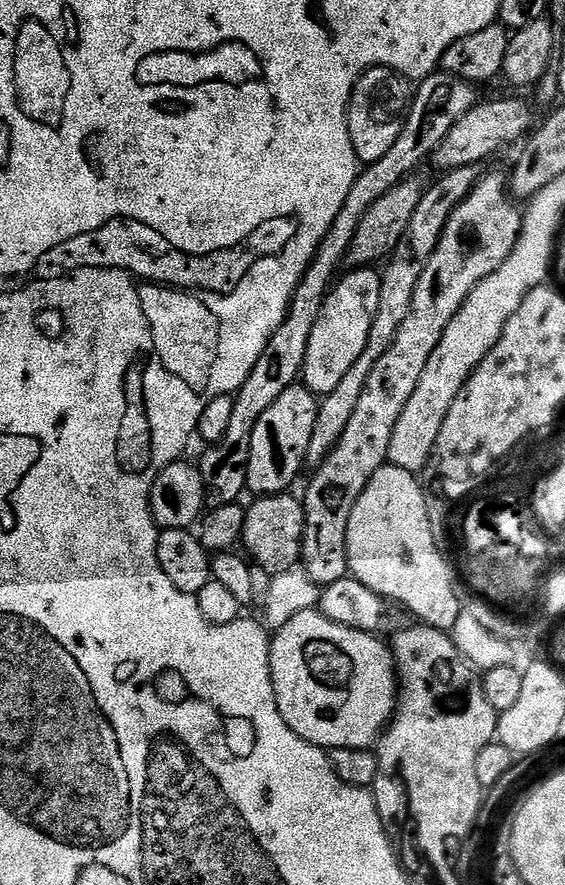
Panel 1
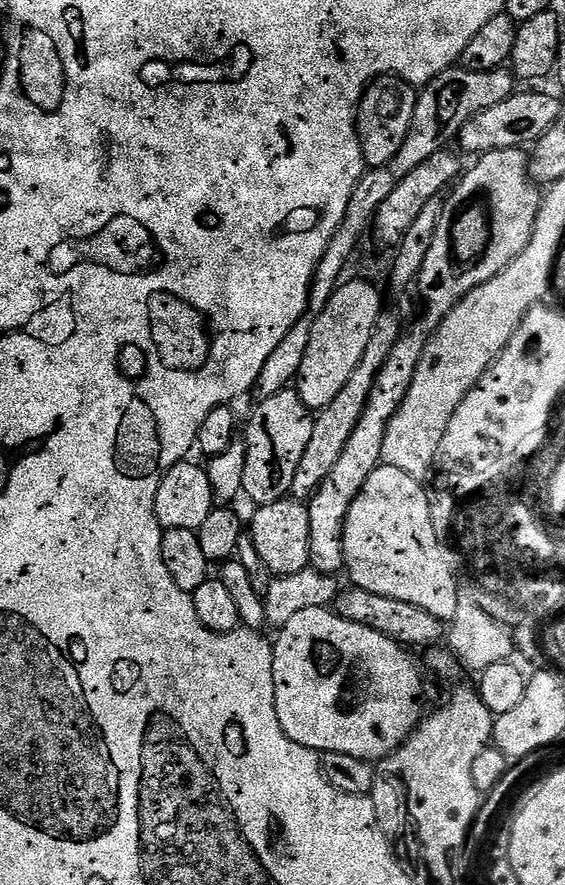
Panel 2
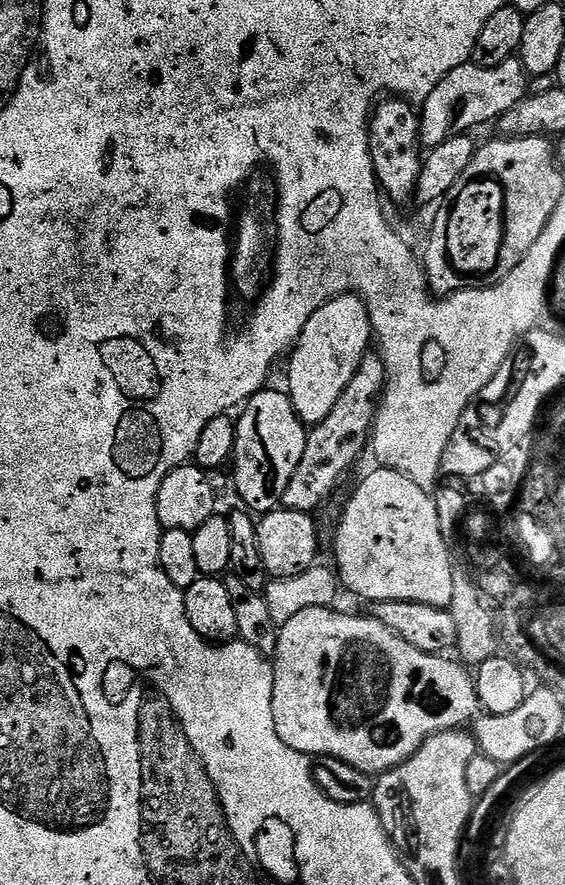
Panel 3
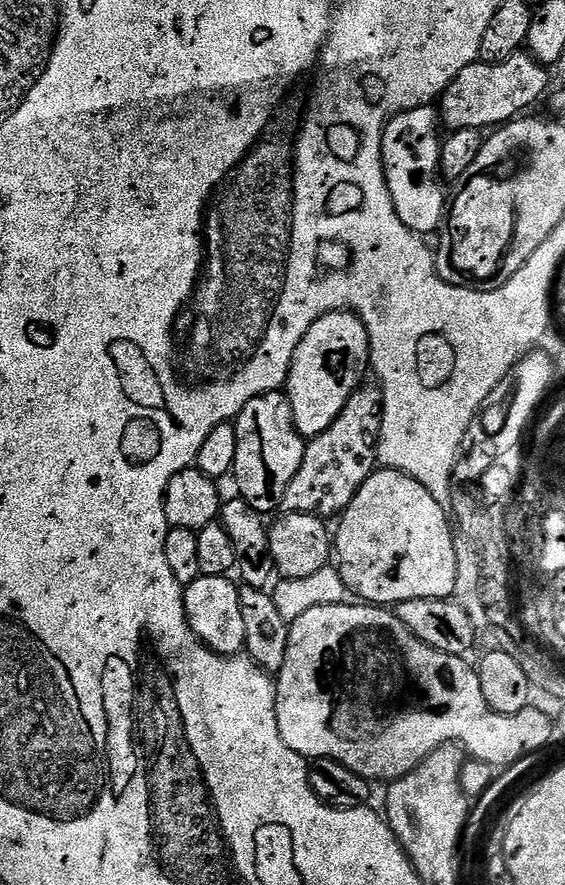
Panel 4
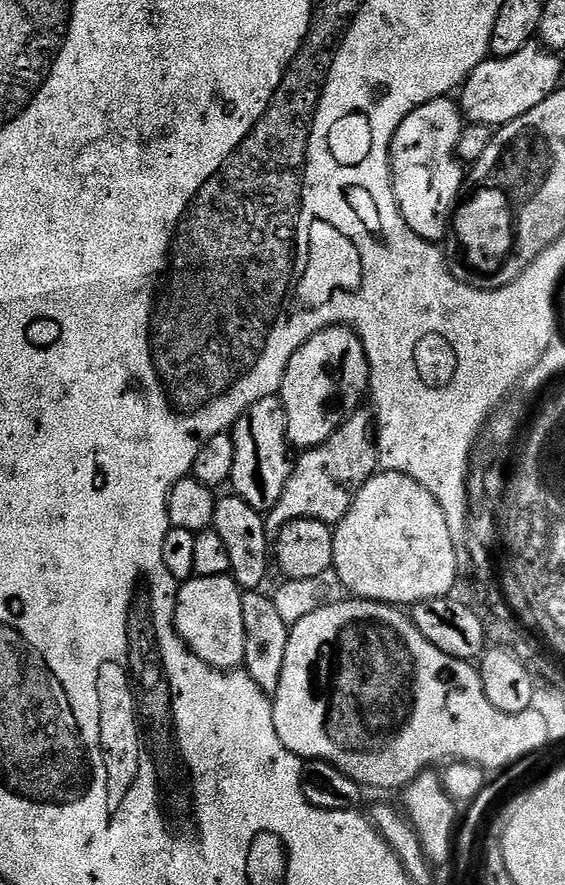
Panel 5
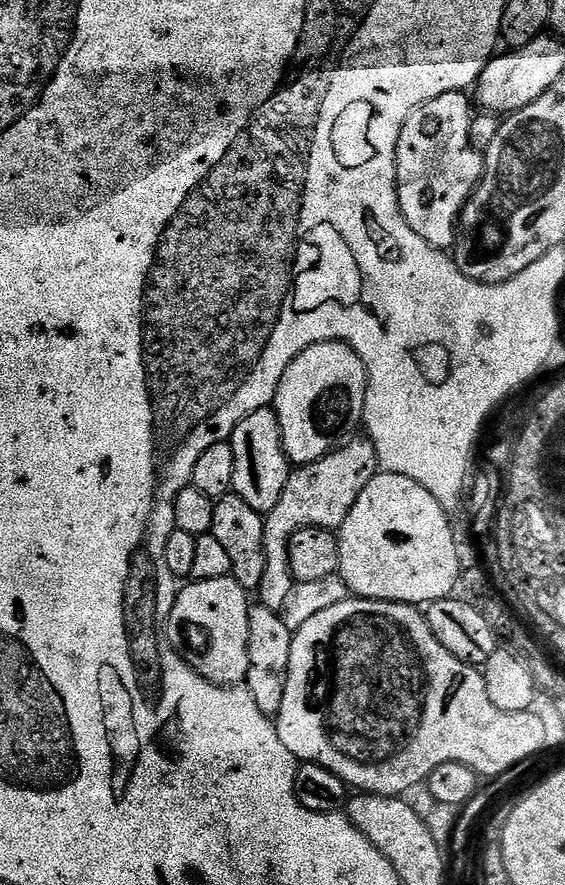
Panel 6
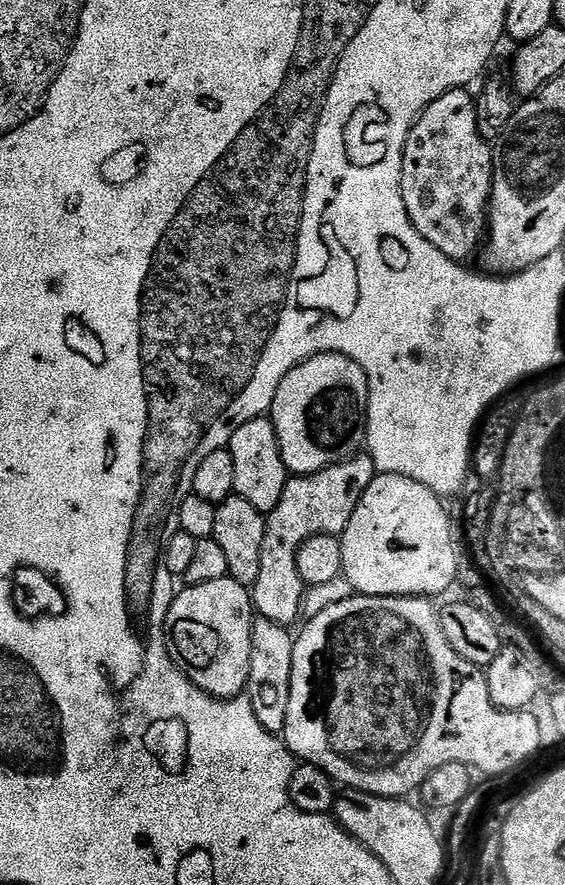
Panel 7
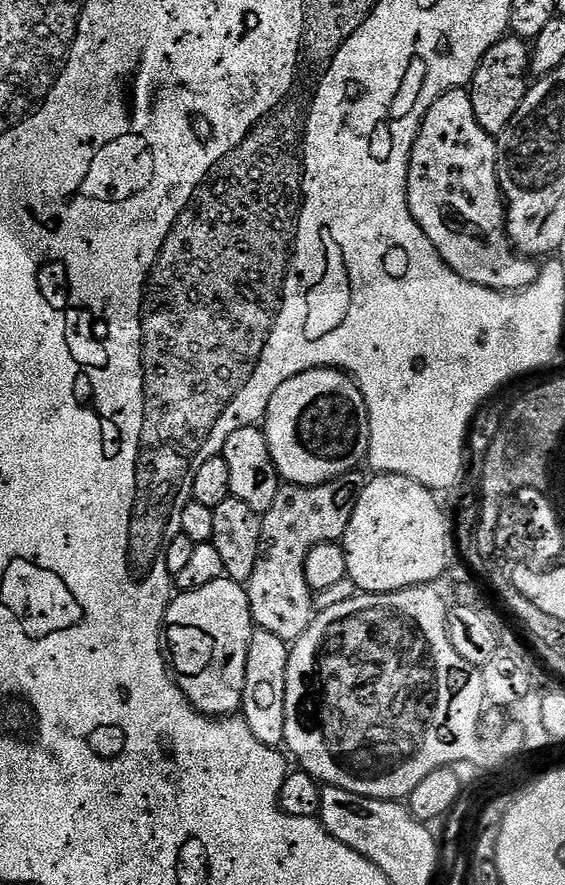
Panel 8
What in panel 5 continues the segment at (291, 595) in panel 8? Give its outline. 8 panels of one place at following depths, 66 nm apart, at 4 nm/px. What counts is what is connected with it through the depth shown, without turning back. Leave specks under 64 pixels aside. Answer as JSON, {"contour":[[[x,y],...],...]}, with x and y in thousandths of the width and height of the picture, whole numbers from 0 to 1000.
{"contour":[[[644,459],[632,461],[611,479],[598,481],[598,486],[591,486],[591,490],[584,490],[584,495],[570,499],[570,504],[533,510],[522,516],[517,534],[506,545],[506,554],[499,554],[499,563],[492,563],[492,572],[485,572],[467,583],[467,593],[476,603],[494,602],[508,592],[522,588],[561,588],[572,592],[593,594],[605,585],[612,585],[634,554],[641,554],[646,545],[669,532],[669,507],[665,505],[669,489],[660,467],[653,462],[650,466],[648,462],[650,460]]]}

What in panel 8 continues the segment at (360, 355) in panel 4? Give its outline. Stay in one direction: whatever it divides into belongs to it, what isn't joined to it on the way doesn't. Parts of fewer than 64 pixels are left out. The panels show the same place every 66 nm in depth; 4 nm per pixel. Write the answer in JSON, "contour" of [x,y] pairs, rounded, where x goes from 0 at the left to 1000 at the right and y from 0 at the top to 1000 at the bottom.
{"contour":[[[550,416],[520,427],[513,427],[506,432],[499,432],[499,436],[492,436],[492,441],[485,441],[485,450],[478,450],[478,459],[467,469],[464,482],[471,499],[478,504],[478,518],[485,518],[485,527],[488,528],[490,536],[496,537],[497,544],[503,547],[526,547],[531,551],[559,551],[566,547],[596,542],[600,538],[628,534],[632,532],[628,529],[650,521],[651,505],[658,498],[658,487],[651,476],[651,460],[644,453],[637,435],[616,421],[605,420],[598,416]]]}

